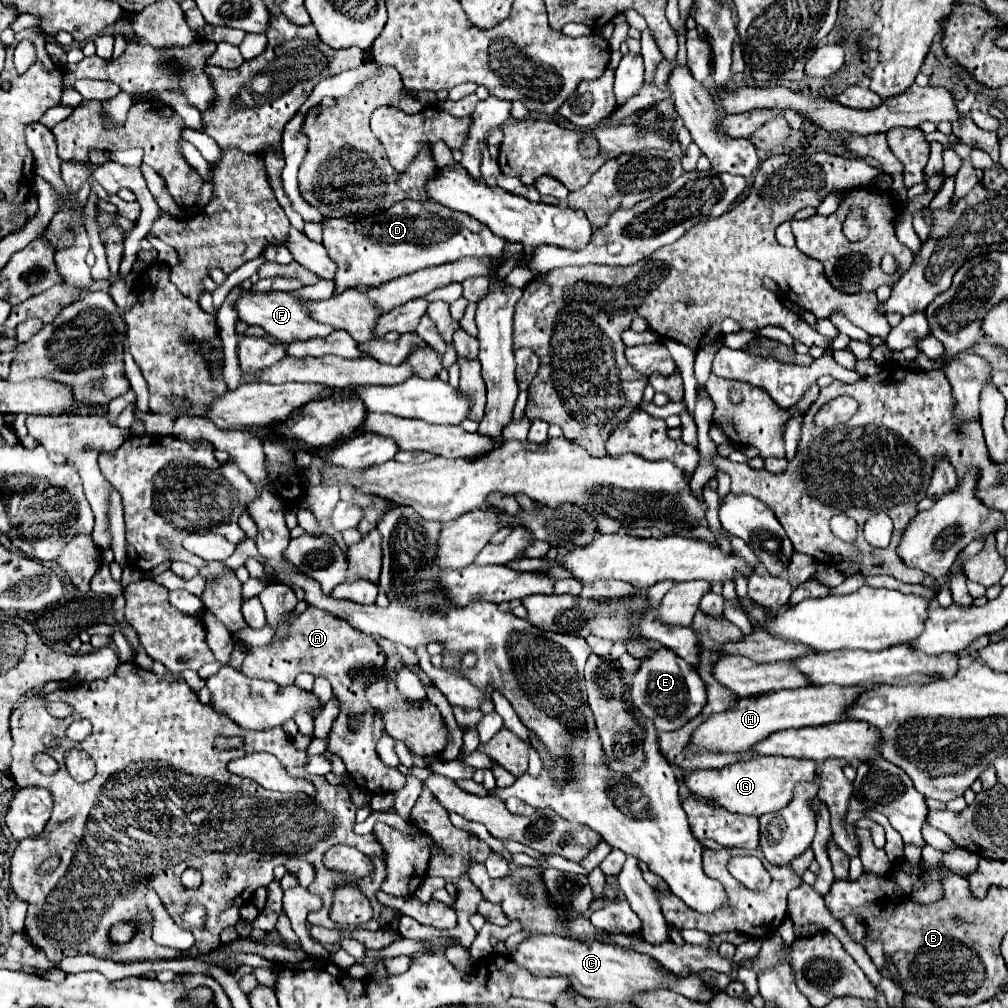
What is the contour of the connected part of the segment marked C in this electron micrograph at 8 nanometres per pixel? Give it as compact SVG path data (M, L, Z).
M531 935L517 945L511 959L533 975L565 977L567 981L571 981L571 987L579 995L603 999L607 1003L633 1001L633 995L639 991L665 989L661 967L651 961L651 957L637 951L625 951L601 941L583 943L561 935Z

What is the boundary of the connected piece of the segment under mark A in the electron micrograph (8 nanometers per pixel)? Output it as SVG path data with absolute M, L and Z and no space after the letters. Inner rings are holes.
M309 607L289 625L289 633L275 643L261 647L251 647L243 661L243 675L275 681L279 685L293 685L293 679L299 673L311 673L315 677L325 677L333 693L341 701L341 713L335 719L329 733L329 751L339 755L347 767L347 773L357 781L361 789L379 793L379 791L399 791L405 787L407 777L387 767L375 753L375 743L383 735L381 717L371 713L369 703L365 701L365 685L381 675L385 657L377 647L375 639L353 629L349 623L325 613L317 607Z

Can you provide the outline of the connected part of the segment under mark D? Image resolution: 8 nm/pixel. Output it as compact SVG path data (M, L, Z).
M399 201L391 209L361 219L323 219L323 247L337 263L335 287L345 291L355 285L381 285L393 277L409 275L423 267L435 267L463 257L491 257L503 251L505 239L465 213L445 209L435 201Z

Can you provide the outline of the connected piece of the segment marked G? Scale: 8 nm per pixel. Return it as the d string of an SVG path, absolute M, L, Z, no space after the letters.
M755 757L749 761L737 761L723 769L705 769L705 771L691 771L685 775L685 787L691 793L707 797L721 807L745 813L745 815L763 815L777 811L789 803L793 787L799 781L807 781L815 777L817 763L809 759L789 759L789 757Z

